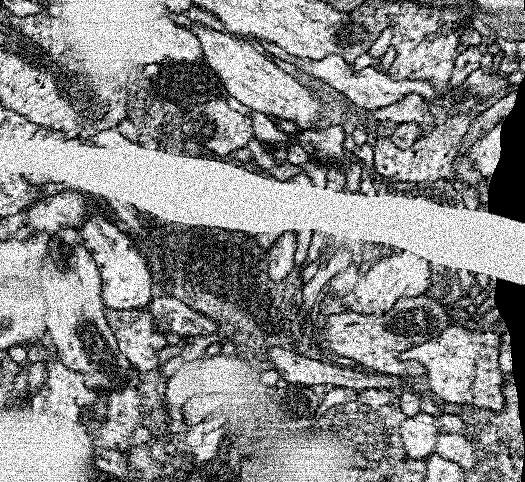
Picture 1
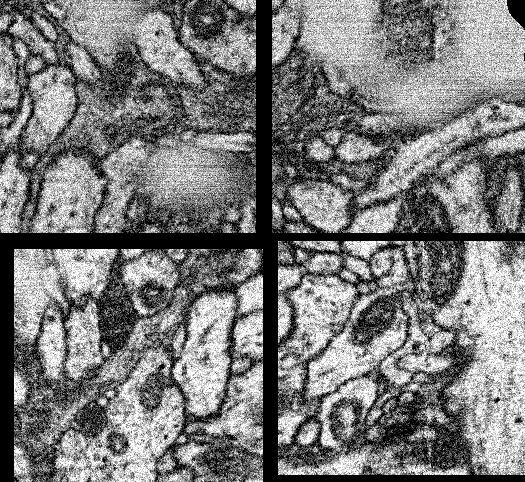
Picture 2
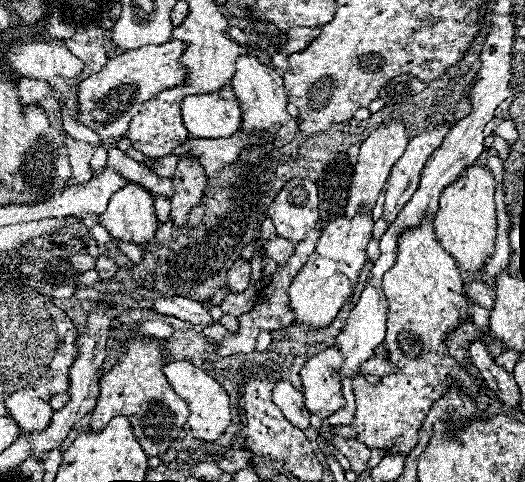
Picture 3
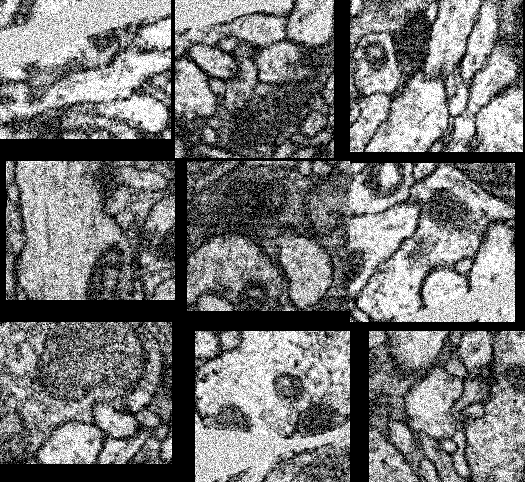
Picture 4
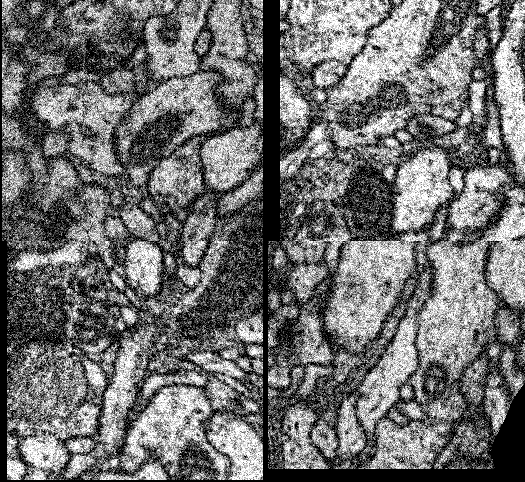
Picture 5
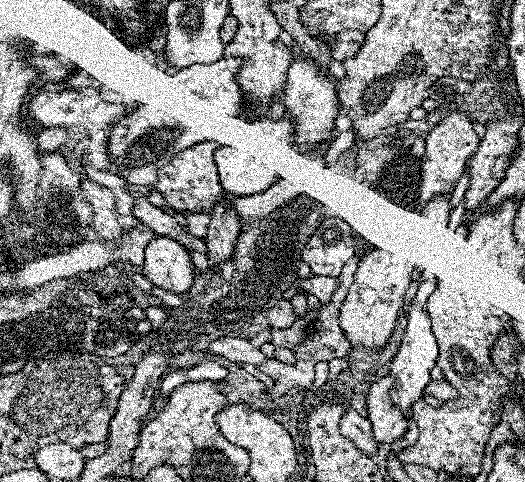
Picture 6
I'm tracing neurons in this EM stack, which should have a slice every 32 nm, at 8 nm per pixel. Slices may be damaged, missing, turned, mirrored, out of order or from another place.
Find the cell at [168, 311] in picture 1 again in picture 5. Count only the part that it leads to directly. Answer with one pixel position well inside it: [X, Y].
[199, 227]

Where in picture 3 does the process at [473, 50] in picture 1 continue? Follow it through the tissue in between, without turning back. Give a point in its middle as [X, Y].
[359, 455]

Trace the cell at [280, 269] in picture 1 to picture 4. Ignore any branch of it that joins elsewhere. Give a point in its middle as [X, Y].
[316, 122]

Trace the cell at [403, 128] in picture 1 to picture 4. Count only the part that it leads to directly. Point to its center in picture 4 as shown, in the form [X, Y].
[402, 438]

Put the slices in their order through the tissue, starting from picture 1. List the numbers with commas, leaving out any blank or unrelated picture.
1, 5, 6, 3, 2, 4

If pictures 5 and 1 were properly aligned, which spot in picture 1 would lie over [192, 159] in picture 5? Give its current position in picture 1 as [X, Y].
[123, 319]

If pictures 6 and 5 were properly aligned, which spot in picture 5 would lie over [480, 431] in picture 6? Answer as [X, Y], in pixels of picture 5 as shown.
[431, 452]

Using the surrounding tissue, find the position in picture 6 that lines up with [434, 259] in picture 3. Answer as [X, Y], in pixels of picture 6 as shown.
[506, 249]

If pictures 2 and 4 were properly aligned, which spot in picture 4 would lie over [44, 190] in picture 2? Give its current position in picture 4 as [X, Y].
[441, 340]

